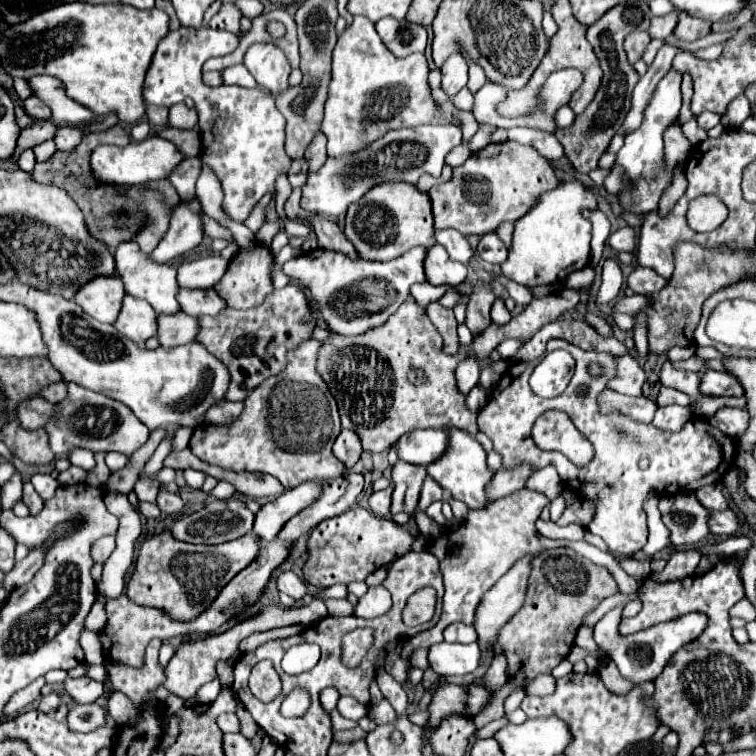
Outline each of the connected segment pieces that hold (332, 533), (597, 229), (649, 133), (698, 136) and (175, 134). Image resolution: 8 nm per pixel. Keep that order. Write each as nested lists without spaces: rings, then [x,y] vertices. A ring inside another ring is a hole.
[[[352,506],[342,516],[320,522],[308,538],[308,560],[302,568],[304,580],[318,588],[332,584],[348,584],[352,581],[363,581],[376,570],[400,558],[410,550],[414,536],[400,528],[388,518],[378,518],[362,506]]]
[[[600,208],[583,210],[582,216],[592,222],[592,262],[590,264],[596,266],[602,260],[602,250],[604,250],[604,244],[610,236],[610,222]]]
[[[670,70],[662,80],[660,84],[656,86],[654,90],[654,96],[644,112],[644,122],[638,130],[626,134],[624,138],[624,146],[618,150],[616,154],[616,166],[620,166],[624,170],[624,186],[622,190],[618,192],[618,198],[620,198],[620,204],[634,212],[634,214],[648,214],[648,212],[654,212],[658,208],[658,202],[660,202],[660,196],[664,194],[664,188],[668,188],[668,184],[672,182],[672,176],[674,176],[674,170],[676,168],[670,168],[664,160],[664,140],[662,140],[662,134],[666,132],[668,126],[672,126],[678,118],[678,110],[682,106],[682,96],[680,96],[680,82],[682,82],[682,76],[674,70]]]
[[[695,118],[682,124],[681,126],[683,134],[694,146],[696,144],[700,144],[700,142],[703,142],[708,138],[707,132],[698,126]]]
[[[160,128],[156,136],[172,142],[184,156],[200,156],[200,134],[196,130],[178,130],[178,128]]]

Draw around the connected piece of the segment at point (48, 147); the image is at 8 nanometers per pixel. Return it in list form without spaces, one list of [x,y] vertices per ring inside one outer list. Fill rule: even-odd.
[[[48,140],[48,142],[42,142],[38,146],[34,146],[34,154],[36,154],[36,160],[48,160],[52,154],[56,152],[56,144],[54,140]]]

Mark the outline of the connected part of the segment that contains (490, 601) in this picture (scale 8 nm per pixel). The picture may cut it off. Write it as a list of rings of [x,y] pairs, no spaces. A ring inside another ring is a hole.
[[[532,554],[520,558],[512,570],[508,570],[482,598],[478,610],[476,610],[476,622],[474,622],[474,628],[478,632],[478,644],[480,644],[480,650],[484,652],[490,644],[496,642],[498,638],[498,632],[500,628],[522,608],[524,604],[524,596],[526,596],[526,588],[528,588],[528,576],[530,576],[530,562],[532,562]]]

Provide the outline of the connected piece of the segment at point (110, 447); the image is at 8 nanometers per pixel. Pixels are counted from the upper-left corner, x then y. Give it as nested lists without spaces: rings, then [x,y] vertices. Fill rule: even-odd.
[[[68,384],[68,398],[56,406],[56,416],[50,418],[44,430],[50,434],[50,448],[58,458],[76,446],[90,448],[92,452],[124,452],[130,456],[150,436],[150,430],[140,420],[136,420],[134,412],[126,404],[118,404],[118,400],[112,400],[88,388],[80,388],[78,384]]]

